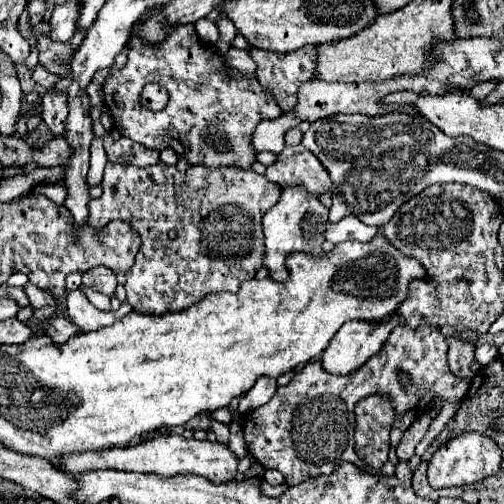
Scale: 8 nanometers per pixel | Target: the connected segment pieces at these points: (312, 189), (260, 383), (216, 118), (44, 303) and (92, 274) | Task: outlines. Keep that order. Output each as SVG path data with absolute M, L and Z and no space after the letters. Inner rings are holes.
M303 145L285 147L277 155L277 161L267 167L265 177L281 187L303 185L315 197L321 197L323 193L333 195L333 181L327 169Z
M259 377L257 383L253 385L253 389L247 391L247 397L241 399L241 403L238 405L238 412L246 415L261 407L261 405L265 405L273 397L275 389L277 389L277 381L273 377Z
M163 25L165 39L161 43L147 43L137 33L131 35L127 43L127 65L121 69L111 69L109 77L103 85L105 105L111 111L115 129L137 143L143 143L149 149L165 149L173 147L179 157L185 157L191 165L203 163L209 167L251 167L255 161L253 145L249 145L249 133L253 133L255 125L263 119L275 119L283 111L279 109L277 101L267 95L265 89L261 89L255 75L243 75L229 65L223 65L223 57L217 53L213 45L207 45L197 39L195 27L189 25ZM147 83L157 83L169 91L169 103L163 111L155 113L149 109L143 109L139 105L141 89Z
M25 285L23 289L25 289L25 293L27 293L27 297L29 297L29 303L31 303L33 309L41 309L41 307L57 307L57 301L55 301L55 297L53 297L51 293L47 295L45 291L37 289L35 285Z
M93 267L83 275L83 285L87 289L93 289L93 291L103 293L107 297L113 297L115 287L117 287L117 279L109 267Z

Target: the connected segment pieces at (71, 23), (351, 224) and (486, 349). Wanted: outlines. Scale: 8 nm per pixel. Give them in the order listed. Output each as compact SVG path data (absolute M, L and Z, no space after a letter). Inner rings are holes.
M75 1L65 3L65 5L57 5L53 9L53 15L49 19L49 39L57 41L57 43L67 43L71 41L73 33L75 33L75 21L79 19L79 5Z
M345 217L341 219L337 225L327 225L327 231L325 231L325 239L331 241L331 243L343 243L347 239L355 239L355 241L361 241L361 243L367 243L371 241L375 235L379 233L379 227L371 227L371 225L365 225L361 221L357 221L357 217Z
M479 345L477 349L475 349L475 359L477 361L481 361L481 367L485 367L485 365L489 365L495 357L499 355L499 349L495 347L495 345Z

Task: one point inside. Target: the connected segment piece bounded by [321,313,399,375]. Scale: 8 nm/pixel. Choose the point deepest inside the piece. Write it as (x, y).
(356, 341)

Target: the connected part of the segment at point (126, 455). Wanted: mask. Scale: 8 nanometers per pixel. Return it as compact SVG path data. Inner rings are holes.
M167 435L143 441L135 447L121 447L121 449L103 449L101 453L75 453L73 457L63 457L59 469L67 473L79 473L89 469L121 469L121 471L143 471L143 473L157 473L157 475L177 475L177 473L197 473L207 477L213 483L231 481L237 475L239 457L219 441L197 441L185 439L181 435Z

